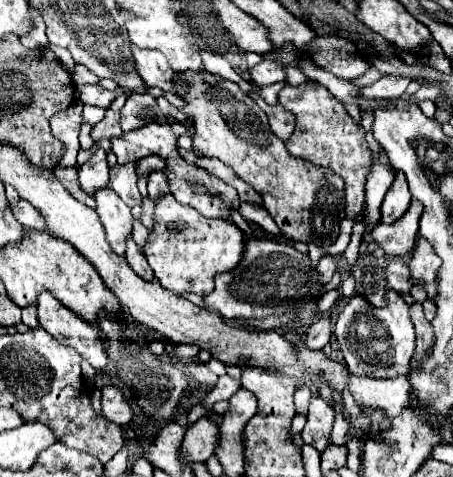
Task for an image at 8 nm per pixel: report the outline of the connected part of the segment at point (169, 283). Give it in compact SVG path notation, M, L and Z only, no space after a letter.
M172 193L160 195L156 201L154 223L156 227L142 253L162 287L176 295L210 293L214 289L214 275L234 269L244 251L244 233L232 221L206 219L196 209L180 205Z

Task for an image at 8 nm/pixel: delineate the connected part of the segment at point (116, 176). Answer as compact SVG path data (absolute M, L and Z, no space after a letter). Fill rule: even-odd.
M138 161L114 165L110 169L110 189L128 205L140 205L142 195L138 191Z

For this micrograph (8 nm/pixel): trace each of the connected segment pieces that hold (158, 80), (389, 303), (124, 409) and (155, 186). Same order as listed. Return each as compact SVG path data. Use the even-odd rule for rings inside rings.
M132 45L132 55L134 55L136 71L146 85L160 87L160 89L174 87L174 71L168 67L160 51L148 51L148 49L144 51Z
M394 289L384 293L384 301L384 307L372 307L364 297L354 295L338 315L334 333L348 369L352 369L356 375L386 379L408 373L408 363L416 345L416 331L409 314L409 305Z
M114 385L102 387L102 413L108 421L118 425L128 425L132 421L132 409L128 405L128 399Z
M154 171L154 173L150 173L150 177L148 177L148 195L150 195L150 199L154 201L156 195L166 193L166 191L168 191L166 175L164 175L162 171Z

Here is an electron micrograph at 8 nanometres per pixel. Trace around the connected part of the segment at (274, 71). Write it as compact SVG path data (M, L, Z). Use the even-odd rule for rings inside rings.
M262 61L258 65L254 65L250 71L250 81L256 85L256 87L266 87L266 85L272 85L272 83L278 83L278 81L284 81L284 71L280 69L280 65L272 63L272 61Z

